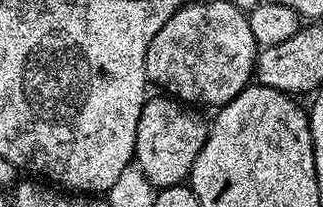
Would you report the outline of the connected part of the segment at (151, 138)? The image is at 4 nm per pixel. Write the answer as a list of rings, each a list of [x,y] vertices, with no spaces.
[[[170,96],[148,97],[146,104],[143,105],[141,120],[137,124],[137,140],[135,141],[134,165],[138,166],[139,171],[143,173],[157,188],[164,186],[177,186],[188,181],[193,160],[197,160],[197,152],[207,139],[208,119],[202,118],[198,109],[184,104]]]

